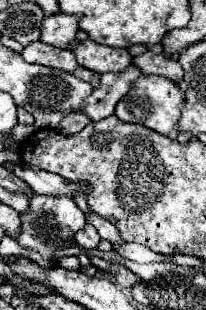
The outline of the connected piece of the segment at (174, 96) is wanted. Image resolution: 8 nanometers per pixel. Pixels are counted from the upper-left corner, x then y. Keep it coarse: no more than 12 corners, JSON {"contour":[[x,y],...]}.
{"contour":[[141,75],[115,107],[125,123],[167,135],[185,95],[159,75]]}

